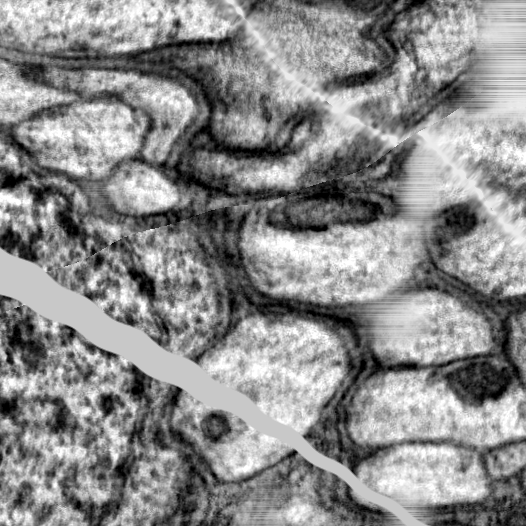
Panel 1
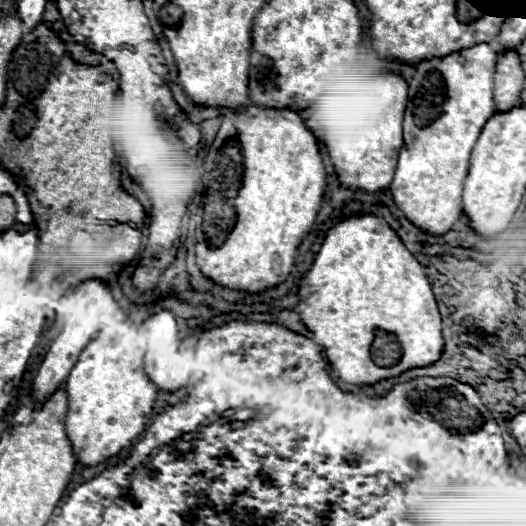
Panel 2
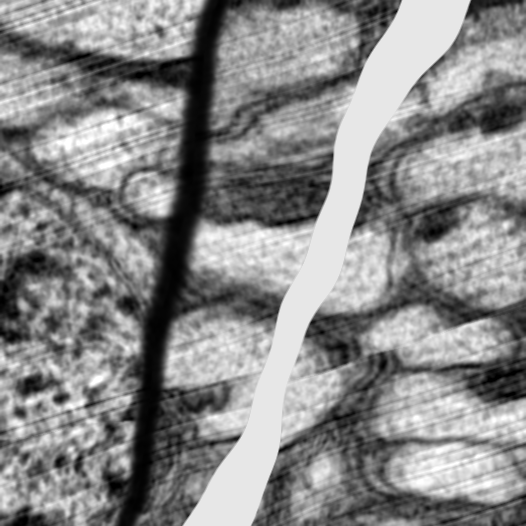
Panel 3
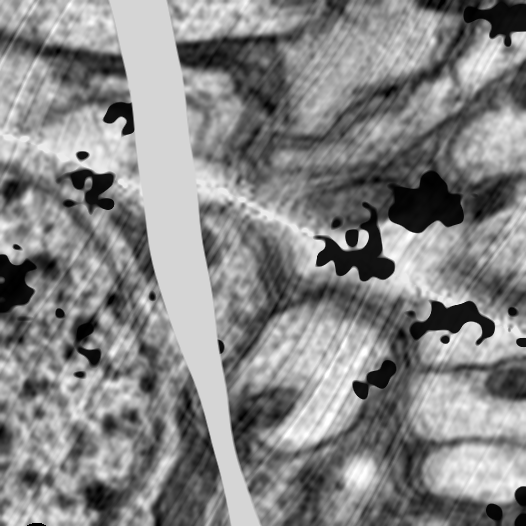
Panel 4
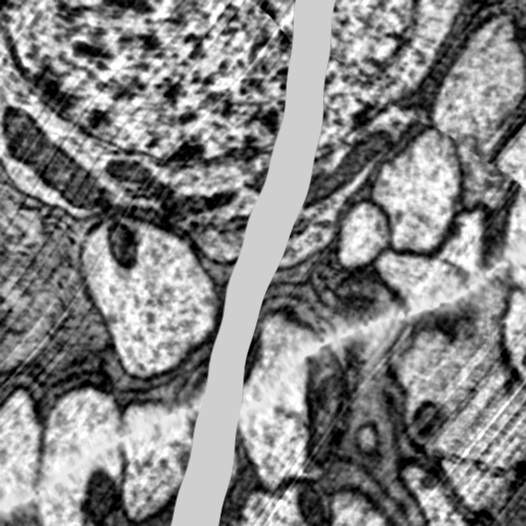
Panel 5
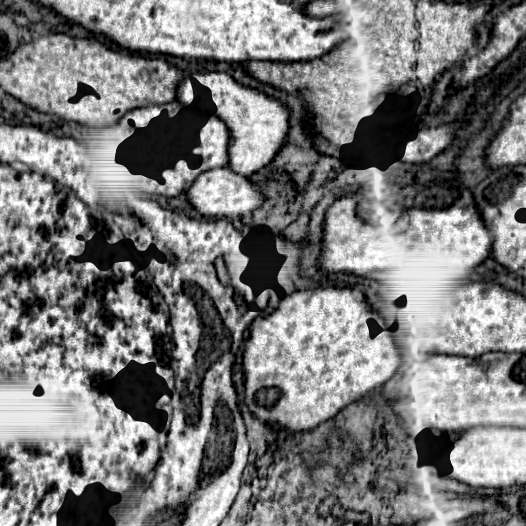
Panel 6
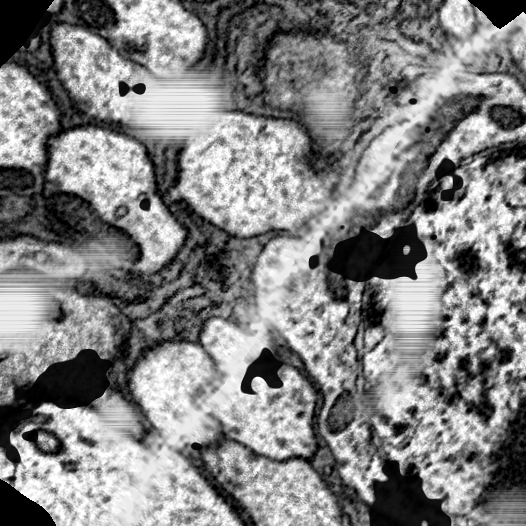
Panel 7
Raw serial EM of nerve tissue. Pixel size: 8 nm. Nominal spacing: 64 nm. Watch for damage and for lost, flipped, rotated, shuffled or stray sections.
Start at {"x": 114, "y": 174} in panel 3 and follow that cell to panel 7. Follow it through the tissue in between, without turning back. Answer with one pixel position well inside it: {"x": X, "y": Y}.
{"x": 268, "y": 408}

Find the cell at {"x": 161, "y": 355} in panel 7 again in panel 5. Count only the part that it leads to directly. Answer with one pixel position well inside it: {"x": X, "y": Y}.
{"x": 425, "y": 284}

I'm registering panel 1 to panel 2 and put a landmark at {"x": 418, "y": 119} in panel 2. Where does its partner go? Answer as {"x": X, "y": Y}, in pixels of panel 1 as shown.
{"x": 468, "y": 374}

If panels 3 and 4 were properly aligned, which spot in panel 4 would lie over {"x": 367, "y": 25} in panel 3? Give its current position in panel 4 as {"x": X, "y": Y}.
{"x": 444, "y": 23}

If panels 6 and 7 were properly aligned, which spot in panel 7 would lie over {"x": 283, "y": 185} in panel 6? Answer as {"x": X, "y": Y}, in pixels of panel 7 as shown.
{"x": 192, "y": 328}

